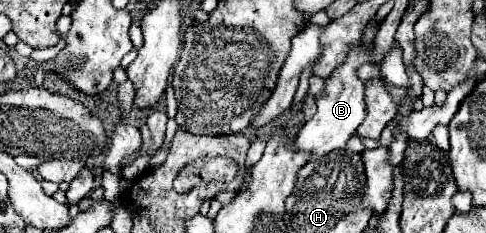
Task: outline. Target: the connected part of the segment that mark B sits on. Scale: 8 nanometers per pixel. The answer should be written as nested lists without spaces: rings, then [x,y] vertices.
[[[363,37],[353,43],[347,51],[347,57],[337,69],[325,79],[323,97],[317,101],[317,113],[301,127],[301,133],[297,137],[297,149],[299,151],[311,151],[311,161],[327,155],[329,151],[343,149],[347,139],[355,135],[355,129],[365,119],[365,83],[357,77],[357,69],[365,63],[373,63],[373,51],[375,43],[365,43]]]

